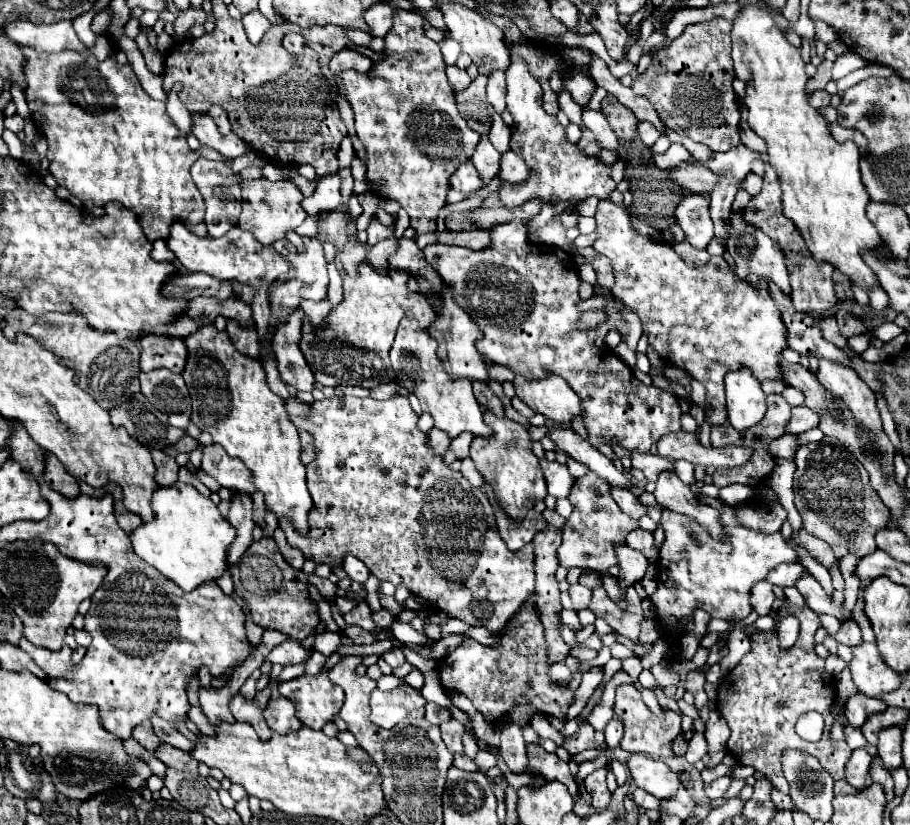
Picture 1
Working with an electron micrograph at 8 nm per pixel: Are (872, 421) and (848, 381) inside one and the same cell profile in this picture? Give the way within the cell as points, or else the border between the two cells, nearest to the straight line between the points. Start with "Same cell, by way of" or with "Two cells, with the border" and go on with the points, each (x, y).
Same cell, by way of (860, 401)

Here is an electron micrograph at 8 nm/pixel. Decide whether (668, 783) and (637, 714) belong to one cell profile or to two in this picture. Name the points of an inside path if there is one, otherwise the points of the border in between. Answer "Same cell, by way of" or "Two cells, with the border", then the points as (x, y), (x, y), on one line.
Two cells, with the border (631, 754), (645, 754), (652, 758), (660, 758), (664, 760)

